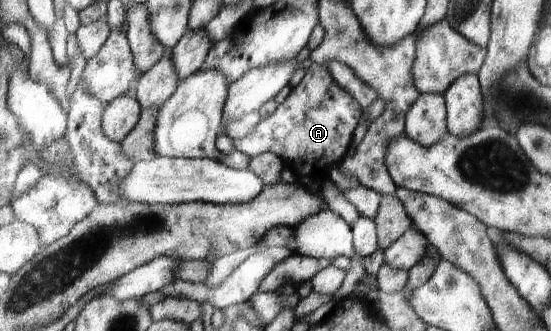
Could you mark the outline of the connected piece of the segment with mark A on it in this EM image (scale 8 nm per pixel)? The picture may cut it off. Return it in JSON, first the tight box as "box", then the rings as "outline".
{"box":[233,63,364,180],"outline":[[[312,63],[305,69],[305,76],[291,88],[284,102],[265,119],[260,119],[255,130],[233,141],[238,151],[256,157],[267,151],[278,156],[285,166],[294,170],[297,178],[327,180],[331,169],[339,166],[350,148],[352,136],[364,114],[355,97],[340,87],[324,65]]]}

